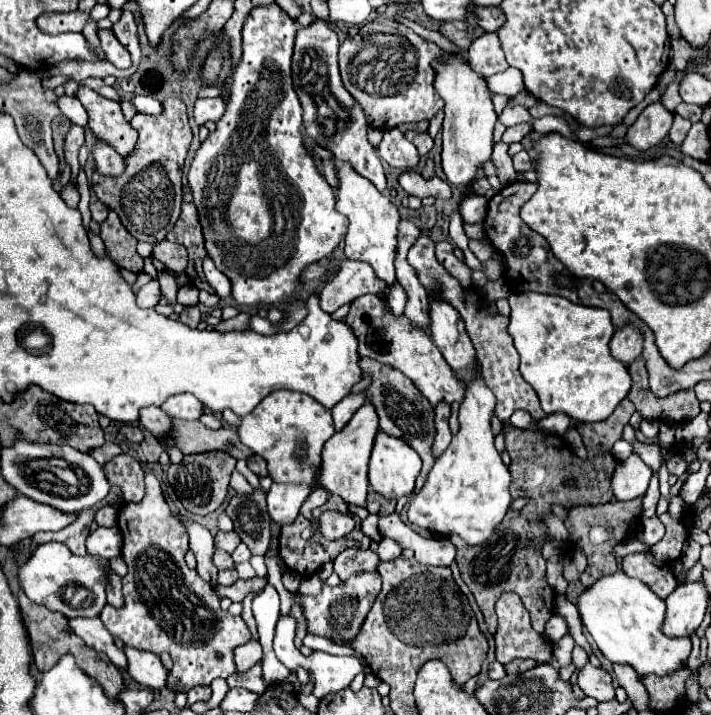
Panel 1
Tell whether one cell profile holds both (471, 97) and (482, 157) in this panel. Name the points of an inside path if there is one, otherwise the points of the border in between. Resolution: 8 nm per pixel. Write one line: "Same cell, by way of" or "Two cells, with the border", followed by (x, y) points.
Same cell, by way of (466, 128)

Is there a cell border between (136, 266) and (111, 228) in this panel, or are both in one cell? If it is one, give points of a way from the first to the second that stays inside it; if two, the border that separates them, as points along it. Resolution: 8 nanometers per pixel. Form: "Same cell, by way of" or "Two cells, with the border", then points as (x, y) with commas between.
Same cell, by way of (120, 250)

